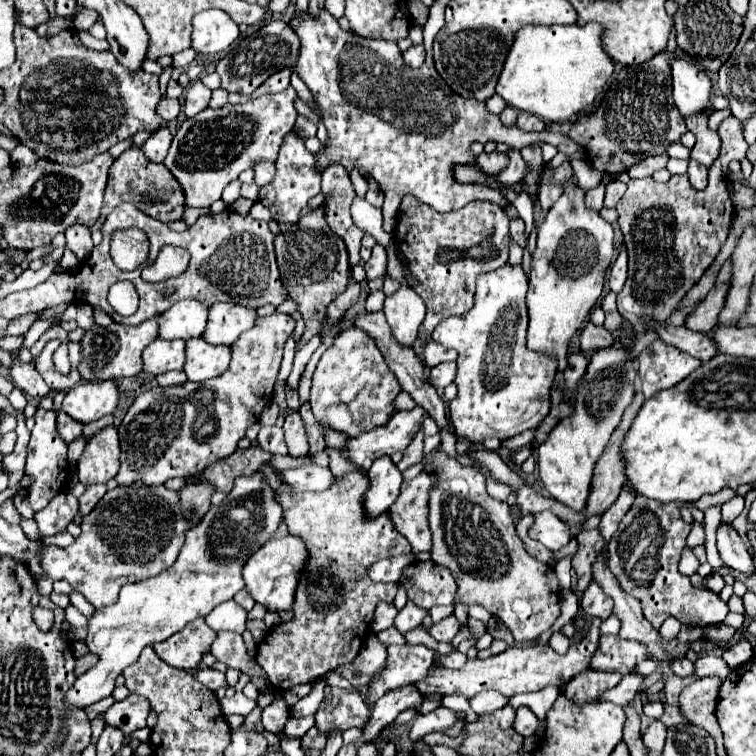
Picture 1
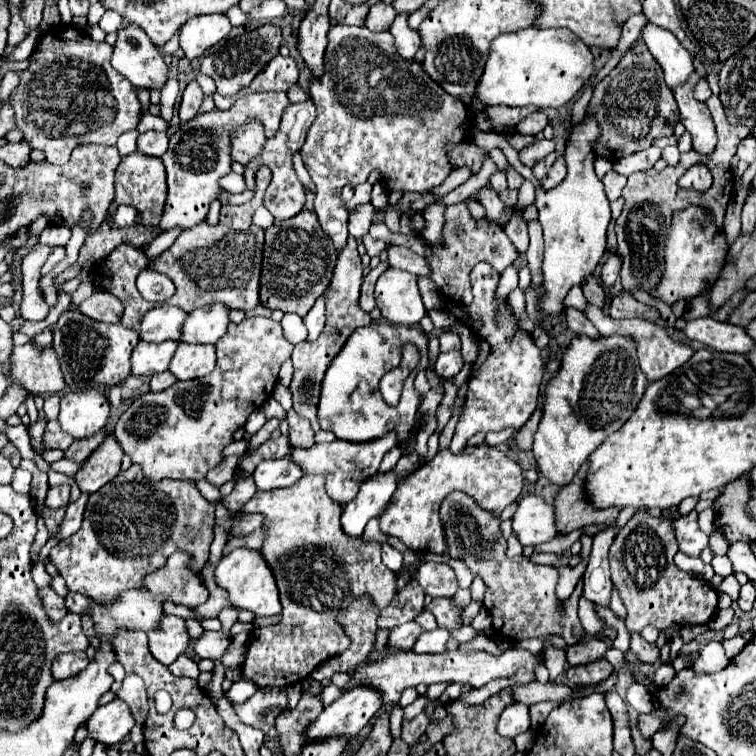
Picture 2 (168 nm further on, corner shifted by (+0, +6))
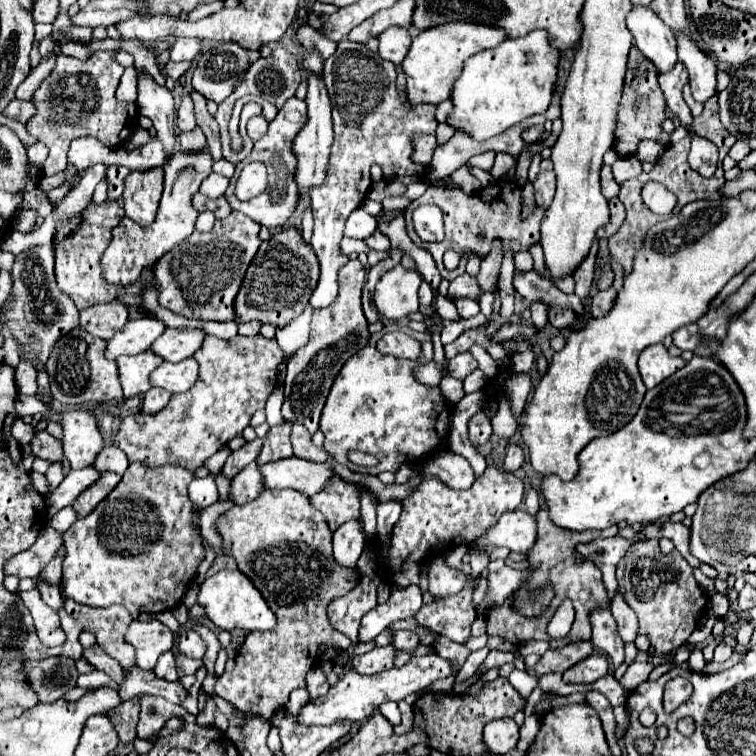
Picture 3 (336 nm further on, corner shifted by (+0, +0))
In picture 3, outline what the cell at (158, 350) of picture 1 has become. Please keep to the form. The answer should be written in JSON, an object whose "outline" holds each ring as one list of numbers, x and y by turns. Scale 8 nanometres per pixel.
{"outline":[[147,352,135,354,135,356,121,356,115,360,119,382,123,388,123,396,139,396,149,390,149,374,163,362,159,356]]}

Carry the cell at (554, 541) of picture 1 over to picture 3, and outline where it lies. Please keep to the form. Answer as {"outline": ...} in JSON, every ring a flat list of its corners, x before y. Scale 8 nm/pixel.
{"outline":[[525,510,501,514,501,518,473,546,507,546,513,552,527,554,537,540,537,522]]}

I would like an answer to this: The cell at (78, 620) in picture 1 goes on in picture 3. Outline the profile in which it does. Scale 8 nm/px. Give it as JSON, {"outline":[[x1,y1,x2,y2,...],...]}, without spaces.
{"outline":[[37,590,19,592,19,594,21,594,23,604,27,606,27,610,31,610,31,616,33,616,39,640,45,646,61,646,65,642,65,634,63,634,63,630,59,626,57,612,49,610,49,606,43,604,43,600,37,594]]}

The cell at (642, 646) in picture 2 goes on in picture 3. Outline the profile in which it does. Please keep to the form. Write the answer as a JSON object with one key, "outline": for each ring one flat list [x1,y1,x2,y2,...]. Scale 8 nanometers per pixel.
{"outline":[[615,592,613,600,611,600,611,614,617,622,617,632,623,638,623,642,633,642,637,638,637,616,635,612,627,606,627,602,623,600,623,596,619,592]]}

